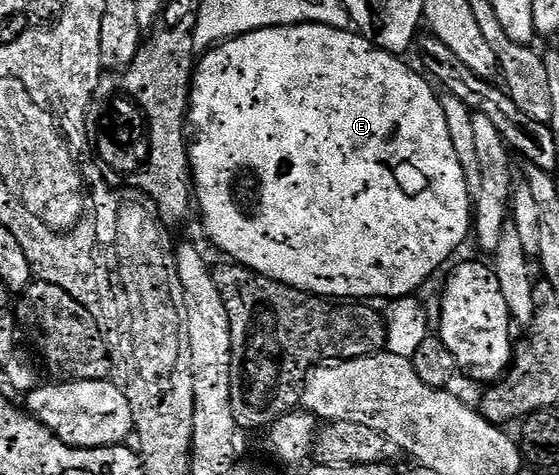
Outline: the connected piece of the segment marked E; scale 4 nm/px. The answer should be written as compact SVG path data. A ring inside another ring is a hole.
M287 24L287 25L285 25L285 27L284 27L284 28L262 28L262 29L261 29L261 30L257 30L257 31L256 31L256 32L246 32L246 34L244 34L244 36L234 36L234 37L233 37L233 38L232 38L232 39L231 39L231 40L224 40L224 41L223 41L223 43L222 43L222 44L217 44L217 45L215 45L215 47L214 47L214 48L212 48L212 49L210 49L210 51L208 51L208 52L207 52L207 53L206 53L206 55L204 55L204 56L203 56L203 57L202 57L202 59L200 59L200 60L199 60L199 61L198 61L198 64L197 64L197 67L196 67L196 69L195 69L195 75L194 75L194 77L193 77L193 83L192 83L192 85L191 85L191 99L190 99L190 101L189 101L189 111L188 111L188 113L187 113L187 123L188 123L188 125L189 125L189 139L188 139L188 142L187 142L187 159L188 159L188 161L189 161L189 167L190 167L190 170L191 170L191 178L192 178L192 181L193 181L193 196L194 196L194 199L195 199L195 200L196 200L196 201L197 201L197 212L200 212L200 214L201 214L201 215L203 215L203 228L204 228L204 230L205 230L205 231L207 231L207 236L208 236L208 238L209 238L209 239L211 239L211 240L212 240L212 242L213 242L213 243L215 243L215 244L216 244L216 246L217 246L217 247L219 247L219 248L220 248L220 250L221 250L221 251L223 251L223 252L224 252L224 254L225 254L225 255L227 255L227 256L224 256L224 257L227 257L227 258L230 258L230 259L231 259L231 260L232 260L232 261L234 261L234 263L237 263L237 264L244 264L244 265L245 265L245 267L247 267L247 268L250 268L250 269L251 269L251 271L252 271L252 272L254 272L254 273L256 273L256 274L258 274L258 275L260 275L260 276L268 276L268 277L269 277L269 278L273 278L273 279L274 279L274 280L276 280L276 281L277 281L277 282L281 282L281 283L282 283L282 284L288 284L288 285L289 285L289 286L290 286L290 288L299 288L299 289L300 289L300 290L301 290L301 291L302 291L302 292L311 292L311 293L312 293L312 294L313 294L313 295L315 295L315 296L326 296L326 297L328 297L328 298L334 298L334 299L335 299L335 300L336 300L336 301L339 301L339 302L367 302L367 301L370 301L370 300L371 300L371 299L372 299L372 298L371 298L371 297L370 297L370 296L384 296L384 298L385 298L385 299L384 299L384 301L387 301L387 302L390 302L390 301L395 301L395 300L396 300L396 299L398 299L398 298L399 298L399 297L410 297L410 296L411 296L411 295L412 295L412 294L415 294L415 293L418 293L418 292L419 292L419 291L417 291L417 290L418 290L418 288L419 288L419 287L421 287L421 286L422 286L422 284L423 284L423 283L425 283L425 282L426 282L426 280L427 280L427 279L429 279L429 278L430 278L430 276L431 276L431 275L433 275L433 274L434 274L434 272L435 272L435 271L437 271L437 270L438 270L438 268L439 268L439 267L441 267L441 266L442 266L442 264L443 264L443 263L445 263L445 262L446 262L446 260L447 260L447 259L449 259L449 258L450 258L450 256L451 256L451 255L453 255L453 254L454 254L454 252L455 252L455 251L457 251L457 250L458 250L458 248L459 248L459 247L461 247L461 246L462 246L462 244L463 244L463 243L465 243L465 242L466 242L466 240L469 240L469 237L470 237L470 236L471 236L471 235L472 235L472 232L473 232L473 193L472 193L472 190L471 190L471 187L469 187L469 185L467 185L467 179L466 179L466 178L465 178L465 170L461 170L461 162L457 162L457 153L456 153L456 152L454 152L454 151L453 151L453 142L452 142L452 141L451 141L451 139L449 139L449 126L445 126L445 110L441 110L441 96L440 96L440 93L439 93L439 92L438 92L438 91L436 91L436 89L435 89L435 88L434 88L434 87L433 87L433 84L432 84L432 81L431 81L431 80L430 80L430 79L428 79L428 77L427 77L427 76L426 76L426 75L423 75L423 74L420 74L420 73L419 73L419 72L418 72L418 71L416 71L416 72L417 72L417 73L415 73L415 72L414 72L414 70L413 70L413 69L411 69L411 68L410 68L410 66L409 66L409 65L407 65L407 64L406 64L406 62L405 62L405 61L403 61L403 60L406 60L406 59L403 59L403 58L400 58L400 57L399 57L399 56L398 56L398 55L396 55L396 53L393 53L393 52L386 52L386 51L385 51L385 50L381 50L381 49L380 49L380 48L379 48L379 47L377 47L377 46L376 46L376 45L375 45L375 44L373 44L373 43L371 43L371 41L370 41L370 40L368 40L368 39L367 39L367 37L366 37L366 36L364 36L364 35L362 35L362 34L360 34L360 33L359 33L359 32L358 32L358 31L355 31L355 30L348 30L348 29L347 29L347 28L334 28L334 27L333 27L333 26L329 26L329 25L328 25L328 24Z

